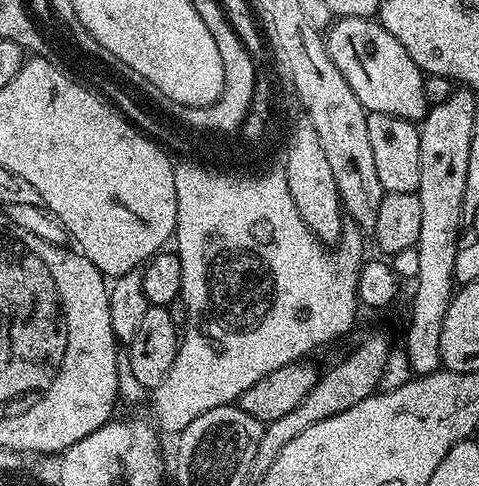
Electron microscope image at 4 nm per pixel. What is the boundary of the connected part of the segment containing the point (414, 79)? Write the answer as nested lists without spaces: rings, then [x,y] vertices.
[[[338,18],[328,28],[324,41],[331,61],[335,61],[335,69],[343,73],[347,85],[351,85],[351,93],[359,97],[366,112],[387,113],[414,121],[424,119],[427,110],[423,93],[425,75],[415,61],[411,61],[407,49],[403,49],[376,18]]]

